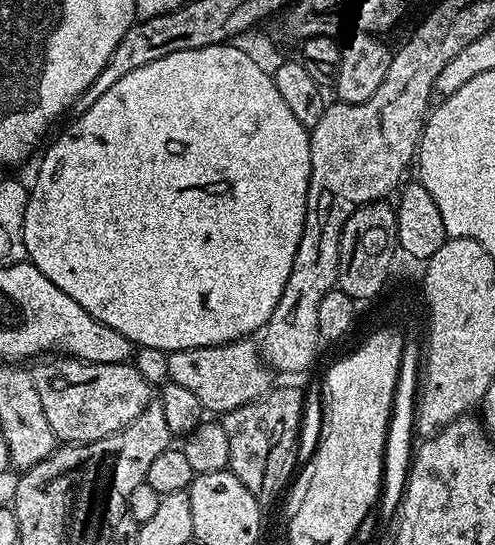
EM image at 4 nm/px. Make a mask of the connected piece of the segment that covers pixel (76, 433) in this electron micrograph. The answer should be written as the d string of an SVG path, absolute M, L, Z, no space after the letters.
M56 356L56 359L54 359L53 362L44 362L41 366L31 367L30 373L34 380L34 384L38 388L38 396L42 400L42 412L46 412L46 420L50 420L50 428L56 433L57 439L64 444L93 442L94 440L100 440L102 436L110 436L114 432L126 428L126 424L130 424L148 407L149 401L153 397L153 387L140 375L140 372L136 369L135 365L129 364L128 362L102 364L101 362L85 362L71 356Z

